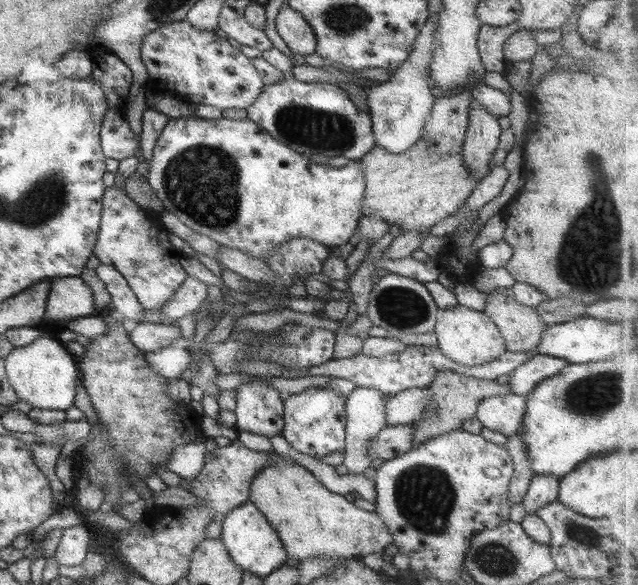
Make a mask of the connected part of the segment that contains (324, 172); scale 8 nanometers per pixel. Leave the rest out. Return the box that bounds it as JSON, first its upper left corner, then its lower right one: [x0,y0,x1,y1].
[148,114,365,259]

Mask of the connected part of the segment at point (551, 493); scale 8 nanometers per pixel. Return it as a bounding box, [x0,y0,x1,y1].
[521,474,560,515]

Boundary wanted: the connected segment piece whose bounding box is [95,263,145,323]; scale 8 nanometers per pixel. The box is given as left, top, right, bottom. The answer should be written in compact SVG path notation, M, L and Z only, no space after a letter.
M102 263L95 271L111 295L110 307L128 320L134 320L136 323L144 322L144 315L142 314L144 314L145 308L142 307L142 303L138 302L138 297L134 295L126 277L122 276L114 266Z

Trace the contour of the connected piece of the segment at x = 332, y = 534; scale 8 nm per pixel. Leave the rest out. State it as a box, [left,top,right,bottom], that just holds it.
[249,458,394,561]

